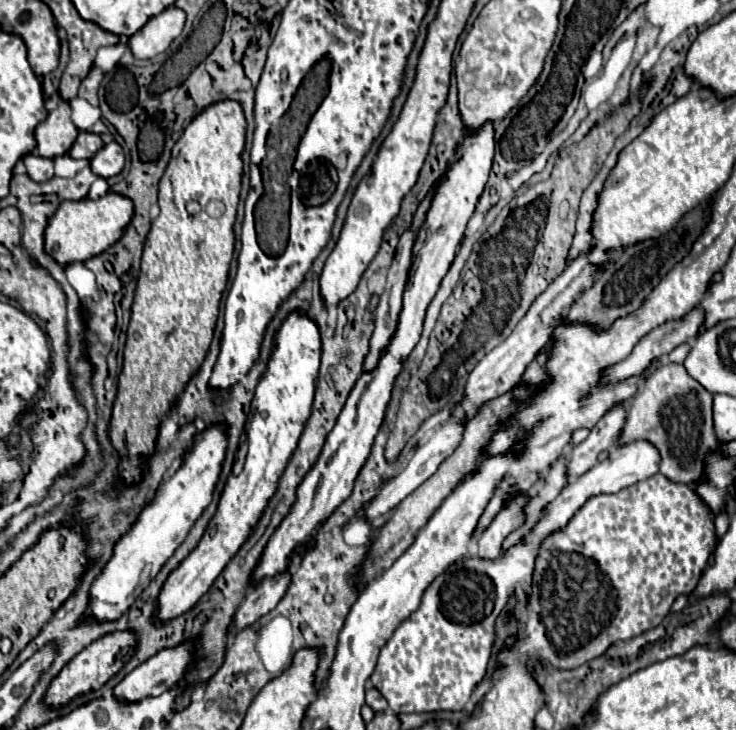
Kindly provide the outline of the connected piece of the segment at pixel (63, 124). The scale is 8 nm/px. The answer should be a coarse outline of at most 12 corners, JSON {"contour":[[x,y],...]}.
{"contour":[[59,100],[37,124],[37,154],[69,152],[79,130],[69,102]]}

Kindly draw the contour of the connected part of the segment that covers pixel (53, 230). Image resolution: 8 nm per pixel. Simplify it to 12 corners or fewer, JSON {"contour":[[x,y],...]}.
{"contour":[[127,196],[65,200],[47,252],[63,266],[113,246],[133,216]]}

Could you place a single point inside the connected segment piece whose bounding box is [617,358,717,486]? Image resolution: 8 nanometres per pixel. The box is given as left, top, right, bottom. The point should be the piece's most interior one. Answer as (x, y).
(673, 412)

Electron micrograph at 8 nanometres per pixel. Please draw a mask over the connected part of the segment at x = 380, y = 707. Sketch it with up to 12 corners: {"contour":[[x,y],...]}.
{"contour":[[375,688],[367,690],[367,704],[375,712],[387,710],[385,700]]}

